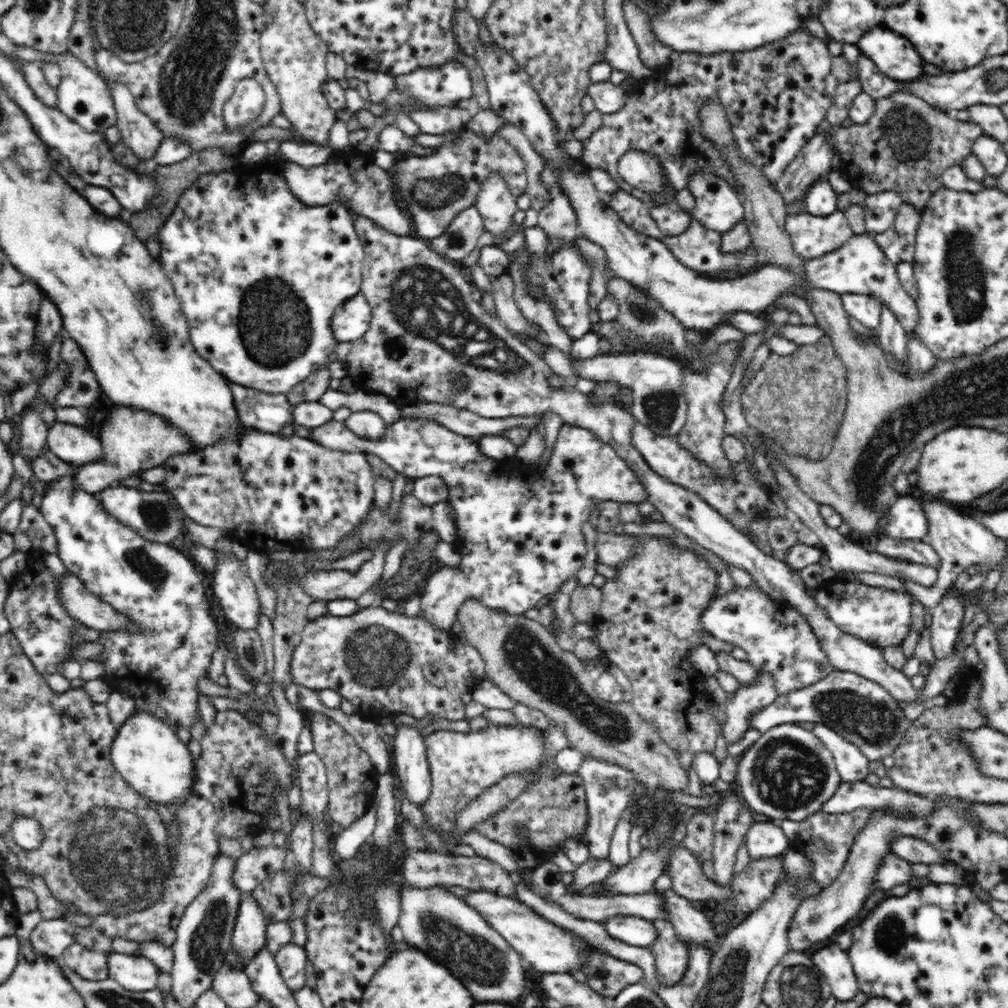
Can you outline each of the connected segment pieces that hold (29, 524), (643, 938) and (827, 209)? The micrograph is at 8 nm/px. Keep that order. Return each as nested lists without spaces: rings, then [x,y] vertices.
[[[23,501],[23,514],[18,529],[30,538],[32,550],[58,553],[58,539],[54,528],[44,519],[42,512],[31,503]]]
[[[612,916],[602,925],[612,938],[632,946],[649,948],[656,941],[656,927],[652,921],[639,916]]]
[[[828,176],[818,177],[808,188],[803,196],[803,204],[807,212],[816,216],[826,216],[834,212],[838,194],[834,192]]]

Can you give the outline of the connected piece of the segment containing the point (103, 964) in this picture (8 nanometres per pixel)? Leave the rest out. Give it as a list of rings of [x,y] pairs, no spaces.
[[[72,944],[64,950],[62,961],[85,980],[106,980],[109,977],[107,956],[96,950]]]

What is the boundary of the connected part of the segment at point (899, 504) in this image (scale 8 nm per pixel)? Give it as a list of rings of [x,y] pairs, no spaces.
[[[900,496],[890,505],[883,536],[892,540],[927,541],[928,521],[926,513],[916,500]]]

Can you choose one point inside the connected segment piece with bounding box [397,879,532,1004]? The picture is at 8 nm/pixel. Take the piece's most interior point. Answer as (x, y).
(434, 920)

